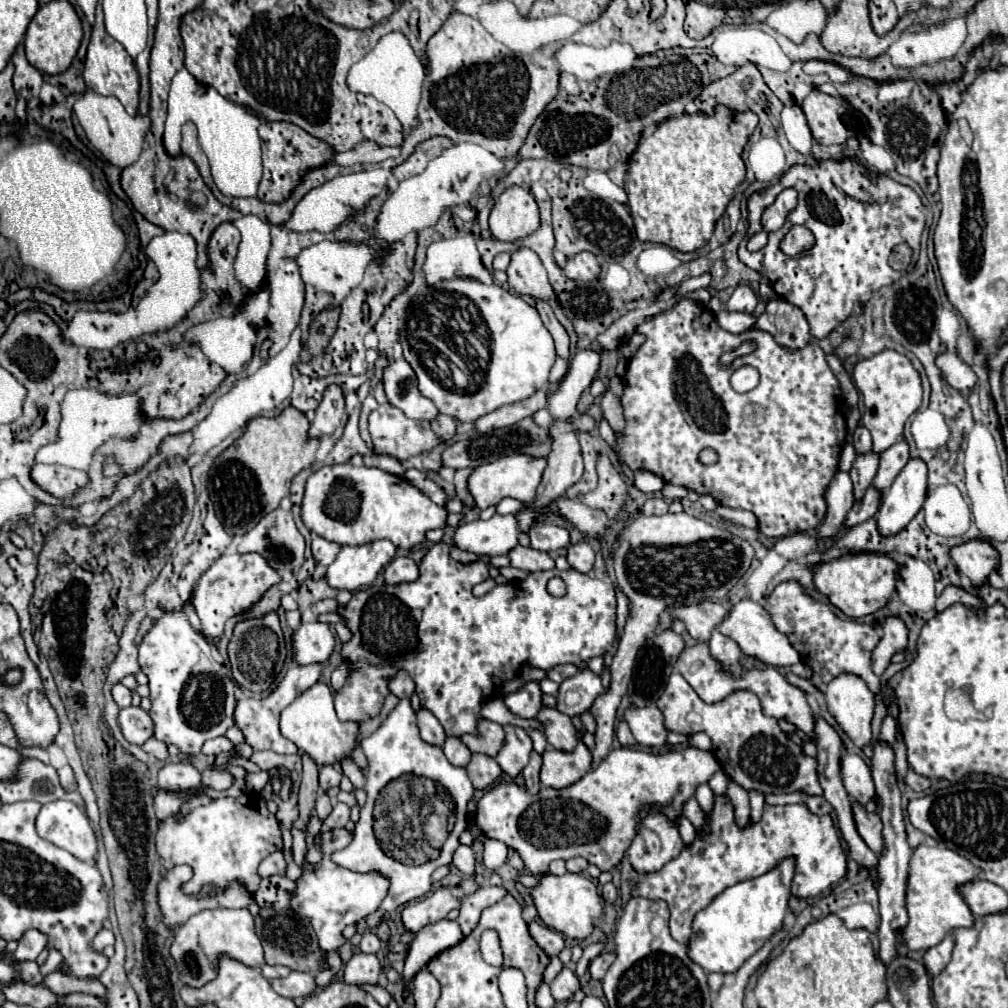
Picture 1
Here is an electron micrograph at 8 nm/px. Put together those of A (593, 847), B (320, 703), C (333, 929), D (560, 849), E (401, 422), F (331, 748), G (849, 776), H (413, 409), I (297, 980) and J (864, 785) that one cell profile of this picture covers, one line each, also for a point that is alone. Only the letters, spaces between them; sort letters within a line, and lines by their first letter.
A D
B F
C
E
G J
H
I

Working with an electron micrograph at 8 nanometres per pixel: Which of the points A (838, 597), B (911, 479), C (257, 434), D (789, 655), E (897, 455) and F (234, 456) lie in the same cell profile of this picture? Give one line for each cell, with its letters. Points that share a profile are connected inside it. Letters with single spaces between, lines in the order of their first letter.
A
B
C F
D
E

